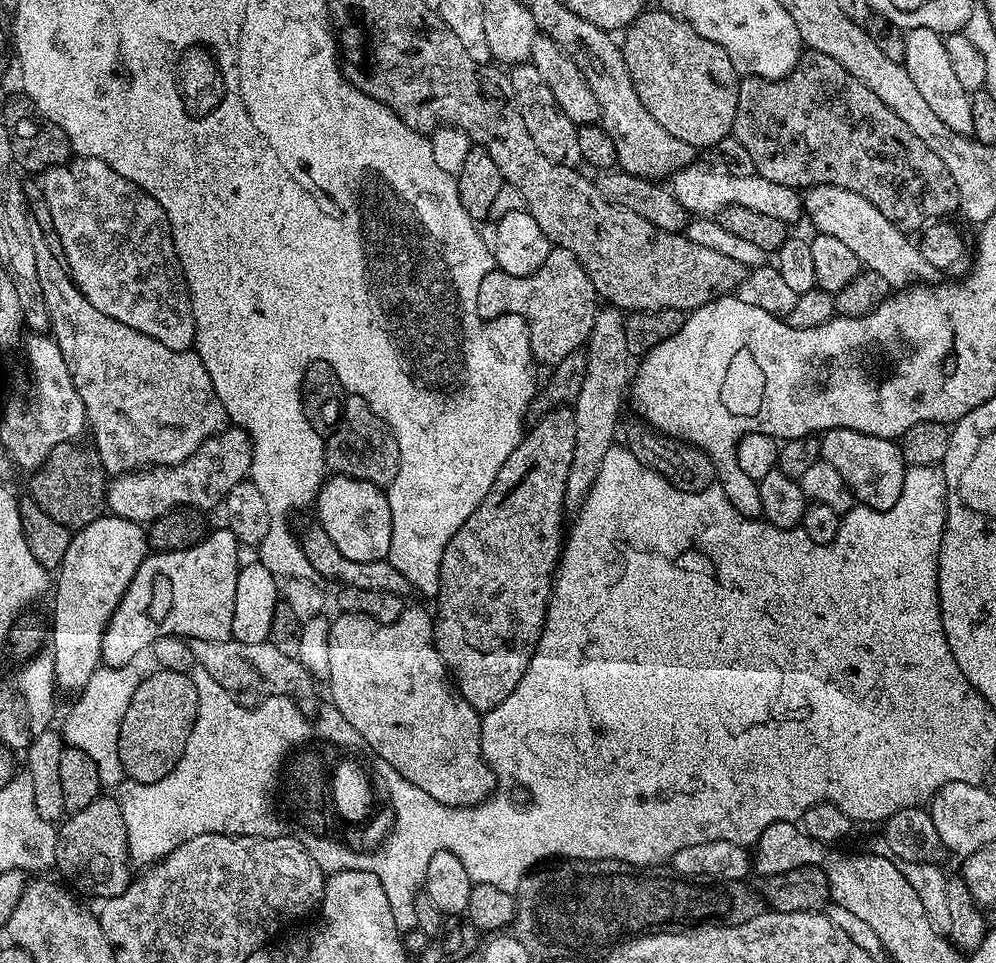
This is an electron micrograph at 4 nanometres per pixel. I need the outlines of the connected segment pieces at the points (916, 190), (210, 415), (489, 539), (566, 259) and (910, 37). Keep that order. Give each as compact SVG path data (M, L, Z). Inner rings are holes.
M805 51L796 64L796 69L783 80L763 80L757 76L743 77L738 85L738 106L734 114L731 135L736 136L738 142L746 146L750 158L754 158L756 175L770 178L770 182L778 182L782 186L797 190L807 190L814 184L833 184L842 186L846 190L854 190L866 197L871 204L878 206L878 210L886 214L886 218L895 228L909 234L919 233L929 222L943 221L952 211L955 213L960 206L958 186L954 186L954 178L950 178L950 170L946 170L946 162L942 162L942 158L938 158L938 154L934 154L934 150L930 150L930 146L926 146L926 142L922 142L922 138L918 138L918 134L914 134L914 130L910 130L910 126L906 126L906 122L902 122L902 118L898 118L898 114L894 114L894 110L890 110L890 106L886 106L882 98L878 98L878 94L874 94L866 85L858 82L854 74L838 66L834 58L826 58L826 54L821 52Z
M40 238L33 239L32 245L38 286L44 299L44 309L48 312L50 336L58 350L62 350L62 358L66 358L74 390L78 390L78 398L82 398L90 432L92 428L91 443L109 477L153 466L166 468L170 464L181 464L194 454L194 450L198 450L198 446L202 446L205 438L229 427L228 415L224 413L222 402L210 382L210 374L206 374L206 366L195 351L172 352L170 346L162 346L162 342L154 342L154 338L122 326L122 322L102 314L102 310L94 310L94 306L90 306L80 289L72 283L63 259L50 251Z
M568 406L555 408L553 412L547 412L546 415L539 417L533 424L536 425L533 428L531 425L530 431L521 439L520 445L510 454L510 458L506 458L502 470L498 470L498 478L494 478L494 486L490 490L490 494L486 494L486 498L482 498L478 510L474 510L474 514L470 514L470 518L466 518L466 522L462 522L462 526L454 534L454 538L450 538L450 542L442 554L440 593L434 598L434 604L436 604L436 608L434 607L434 635L438 654L442 658L444 667L448 669L451 679L457 684L460 696L466 698L466 702L470 702L470 706L474 706L474 710L481 714L494 710L494 706L501 704L512 693L514 686L518 682L522 682L522 678L530 666L530 658L534 654L536 643L540 641L540 631L544 628L544 619L548 612L548 600L552 597L554 577L560 563L562 549L566 544L564 495L566 494L566 476L570 474L570 462L574 462L576 413Z
M553 247L546 262L542 262L534 274L515 276L499 270L486 274L482 286L478 286L476 305L482 318L504 316L509 312L512 318L525 320L533 361L537 365L555 366L566 354L574 354L587 345L598 311L598 297L578 258L574 258L570 250Z
M910 28L905 31L906 54L904 55L904 69L910 74L914 86L918 86L918 94L926 101L926 106L938 114L950 130L954 130L960 136L971 137L974 118L970 114L970 93L962 88L954 74L953 63L950 62L949 51L944 45L945 37L934 30L925 28Z

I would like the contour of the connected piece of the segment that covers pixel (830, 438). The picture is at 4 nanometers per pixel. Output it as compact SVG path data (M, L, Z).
M831 428L819 437L820 459L825 460L838 474L846 486L850 486L853 497L863 507L873 508L879 512L889 512L902 498L904 489L904 473L906 465L899 443L884 434Z

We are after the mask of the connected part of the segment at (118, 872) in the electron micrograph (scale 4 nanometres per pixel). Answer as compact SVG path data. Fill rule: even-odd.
M100 795L94 802L90 802L90 806L71 813L59 825L55 867L60 868L61 874L69 880L67 883L77 893L100 896L101 901L109 900L127 890L134 879L134 872L131 872L133 869L128 858L126 822L122 819L120 801L115 795Z

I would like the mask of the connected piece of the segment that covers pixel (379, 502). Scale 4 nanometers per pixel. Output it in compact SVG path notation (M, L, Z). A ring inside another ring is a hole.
M329 475L316 496L314 511L320 515L319 527L330 534L330 542L342 550L350 562L374 562L389 559L392 551L392 515L385 489L349 476Z

